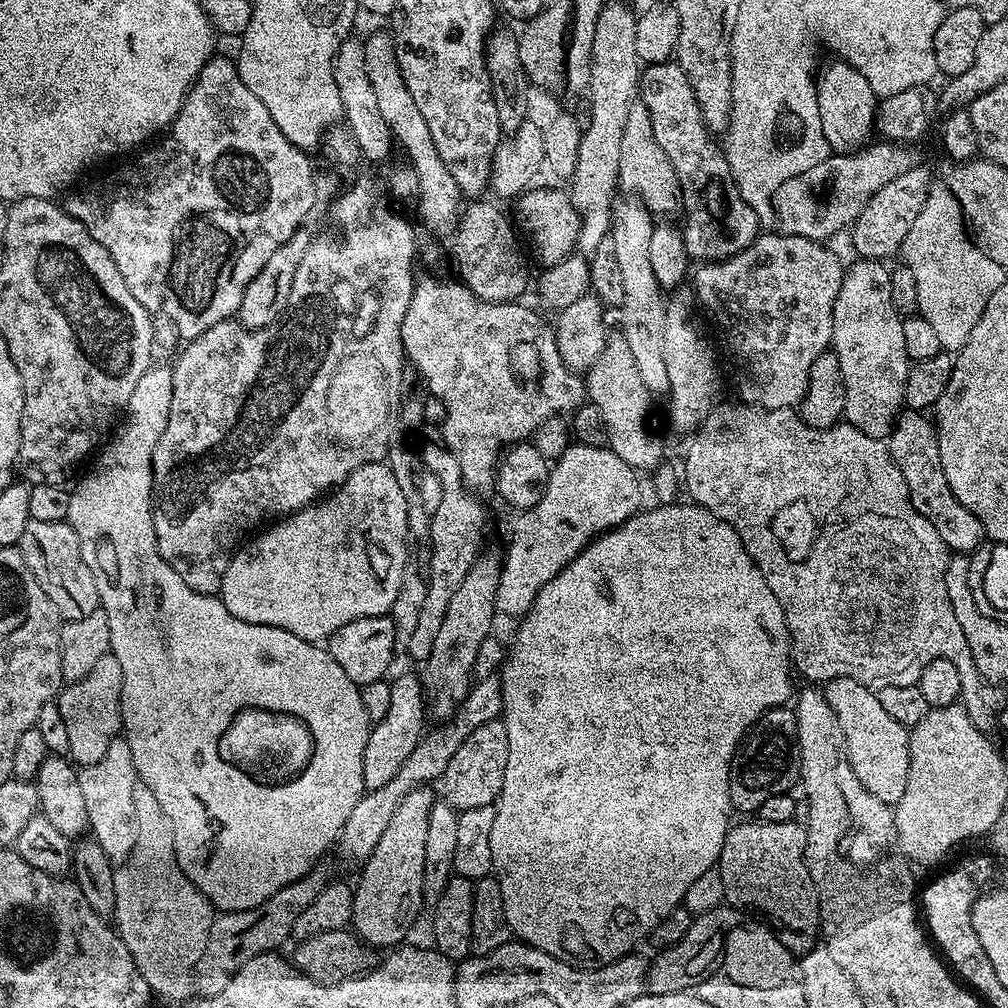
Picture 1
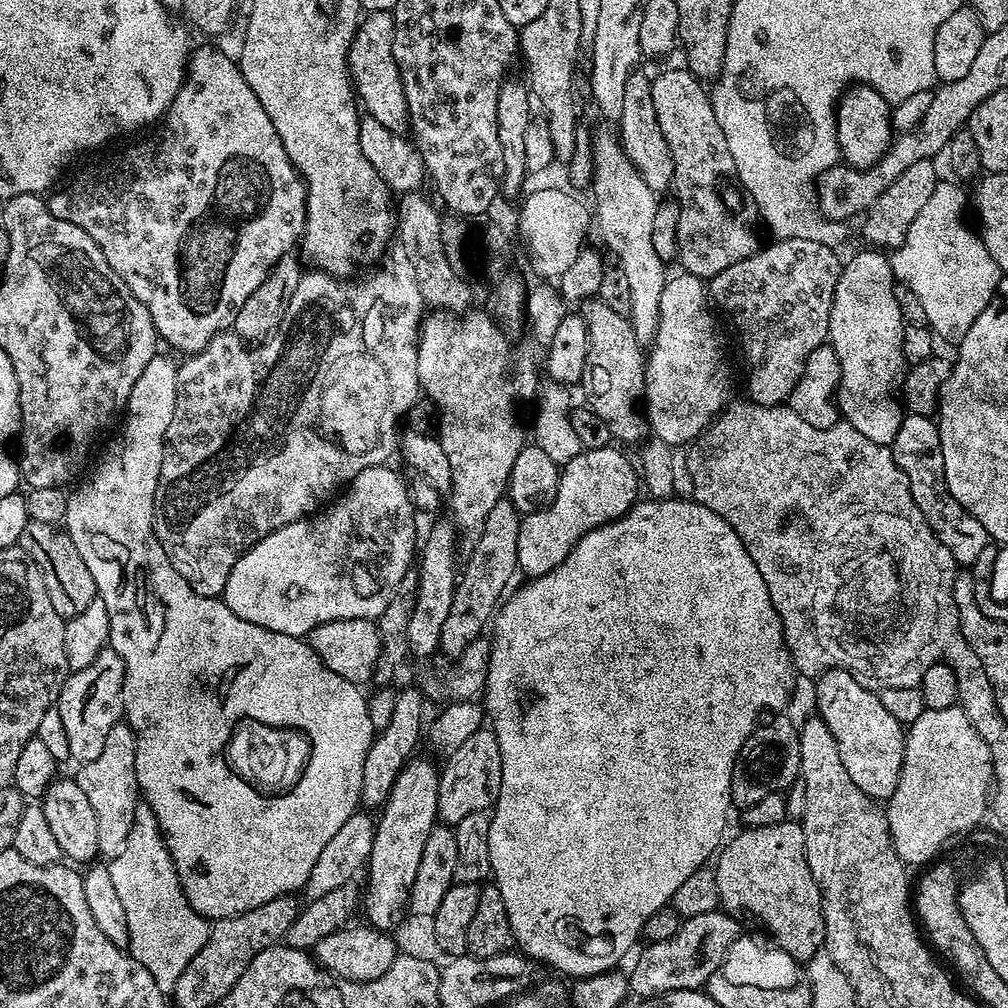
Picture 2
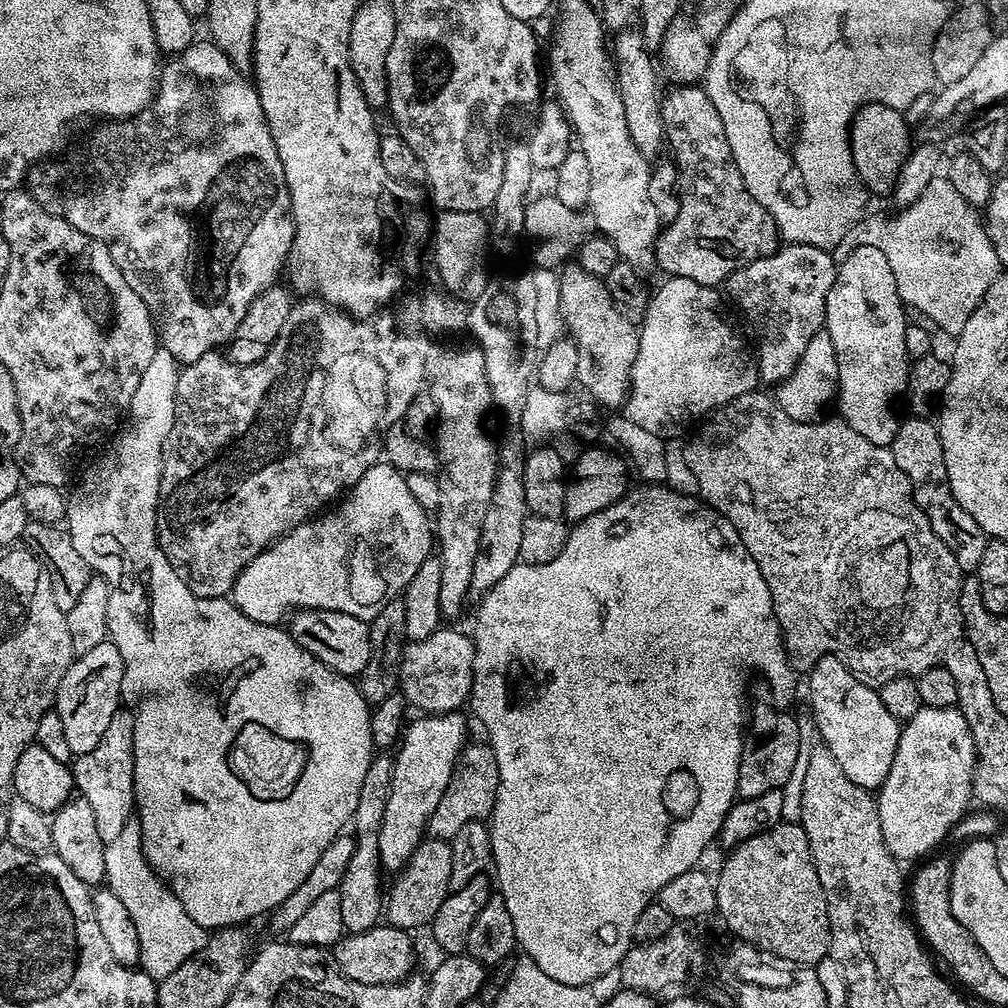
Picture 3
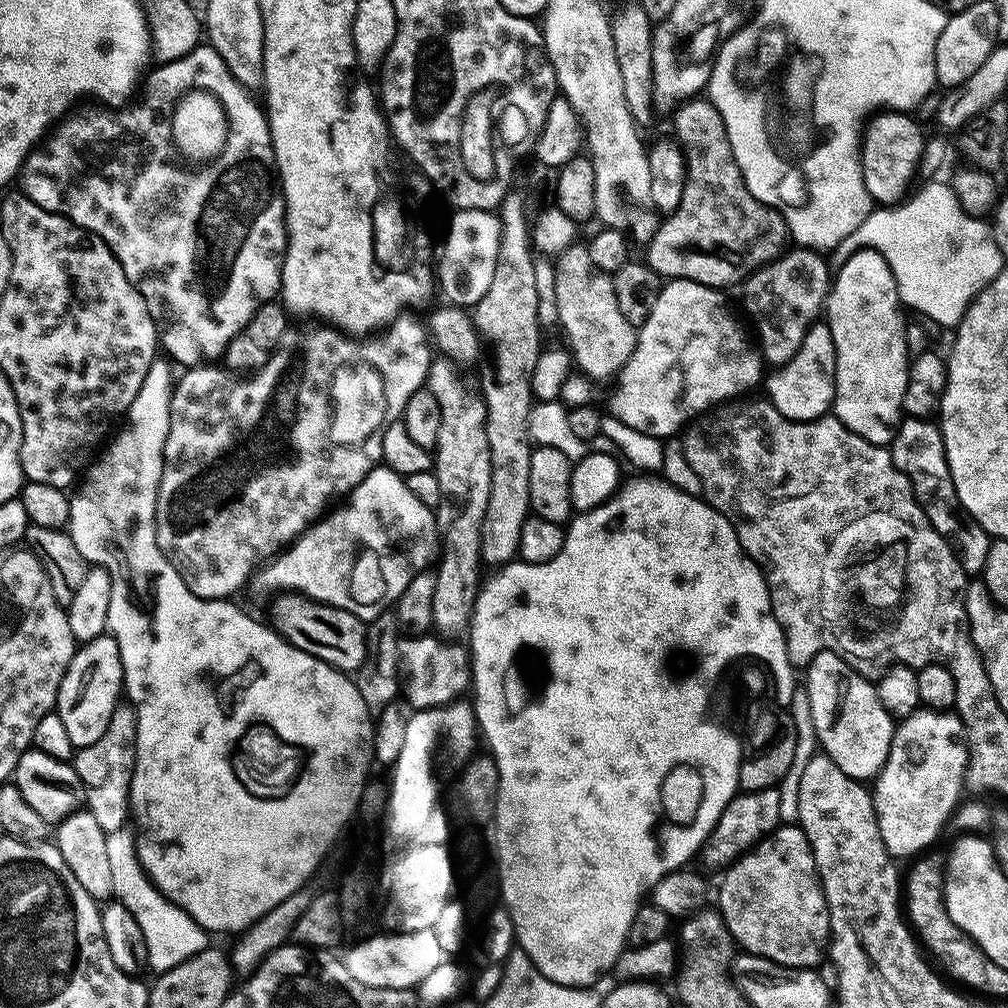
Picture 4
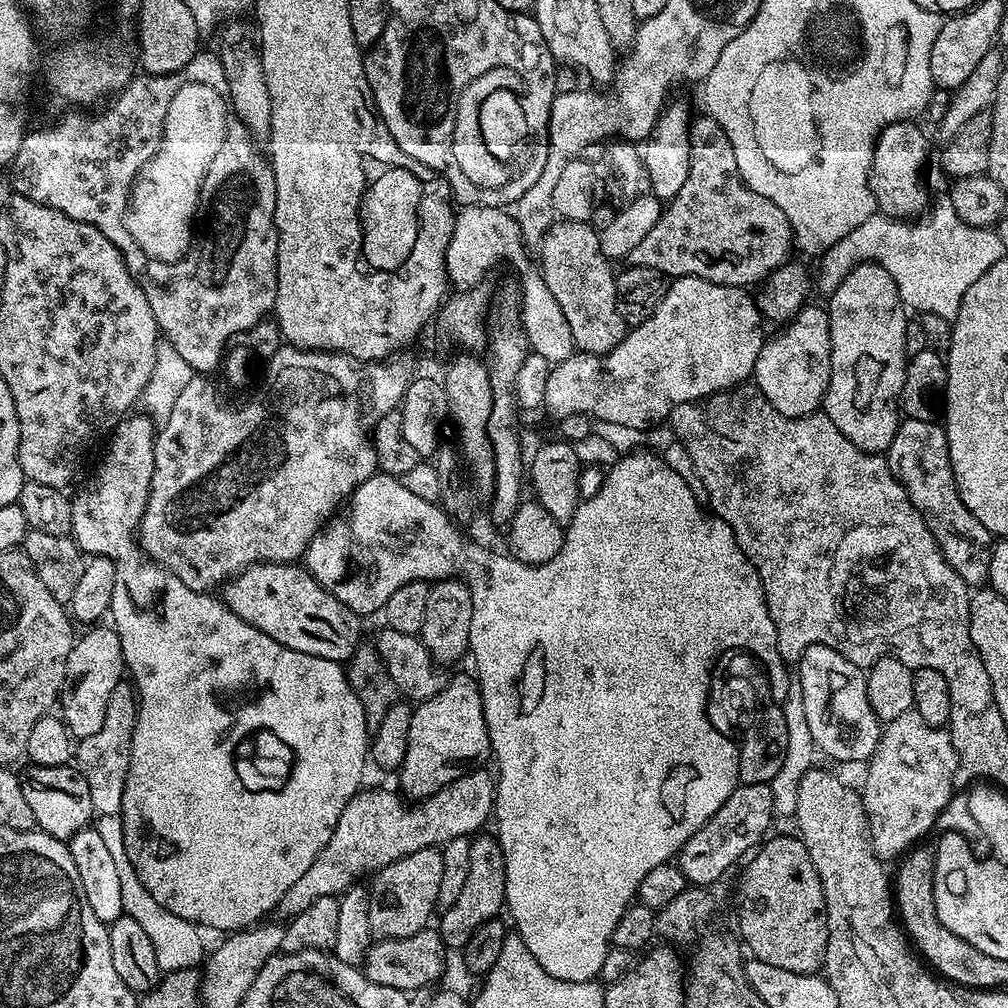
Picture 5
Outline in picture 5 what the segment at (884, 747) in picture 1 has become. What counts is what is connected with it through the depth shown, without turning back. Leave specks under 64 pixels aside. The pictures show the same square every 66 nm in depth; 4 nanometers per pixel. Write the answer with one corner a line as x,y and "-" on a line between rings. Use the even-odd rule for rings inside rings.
812,644
798,661
798,671
802,680
803,709
806,712
806,723
815,747
825,752
832,760
841,760
844,764
867,762
876,753
880,741
882,722
874,714
868,697
868,681
865,669
847,660
838,650
830,646

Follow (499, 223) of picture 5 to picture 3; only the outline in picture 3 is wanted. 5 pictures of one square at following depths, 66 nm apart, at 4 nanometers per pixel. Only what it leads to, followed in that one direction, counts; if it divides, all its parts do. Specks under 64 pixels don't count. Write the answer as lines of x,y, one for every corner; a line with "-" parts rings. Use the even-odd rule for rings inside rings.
439,211
436,215
436,238
434,254
436,266
442,280
442,287
450,296
465,302
476,300
487,286
490,274
480,263
480,246
485,240
488,230
479,212

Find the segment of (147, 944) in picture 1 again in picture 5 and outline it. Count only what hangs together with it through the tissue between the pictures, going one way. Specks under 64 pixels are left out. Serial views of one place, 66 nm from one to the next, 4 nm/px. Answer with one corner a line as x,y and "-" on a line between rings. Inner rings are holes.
119,815
100,816
95,821
94,827
98,830
98,834
102,834
102,842
106,842
106,846
114,858
114,866
118,869
118,883
122,885
124,915
134,918
134,922
140,923
142,930
146,930
150,942
154,946
154,958
158,958
161,973
167,974
187,968
196,968
206,956
204,940
200,937
201,929
195,924
186,922
186,918
178,918
174,914
170,914
170,910
158,906
158,902
154,902
154,898
150,898
146,886
142,886
142,882
138,882
138,874
134,870
134,866
130,866
130,858
126,858
124,827

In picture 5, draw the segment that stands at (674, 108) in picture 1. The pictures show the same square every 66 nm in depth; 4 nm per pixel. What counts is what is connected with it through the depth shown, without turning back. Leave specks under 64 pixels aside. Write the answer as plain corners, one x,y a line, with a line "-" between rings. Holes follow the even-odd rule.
701,114
697,120
695,117
690,123
690,174
686,174
682,190
667,201
657,225
627,256
627,263
637,268
657,268
668,278
697,276
715,284
742,288
759,285
775,268
789,263
791,252
794,252
794,237
786,214
770,198
762,198
762,194
744,185
738,174
734,146
730,146
726,130
718,126
715,118
707,114

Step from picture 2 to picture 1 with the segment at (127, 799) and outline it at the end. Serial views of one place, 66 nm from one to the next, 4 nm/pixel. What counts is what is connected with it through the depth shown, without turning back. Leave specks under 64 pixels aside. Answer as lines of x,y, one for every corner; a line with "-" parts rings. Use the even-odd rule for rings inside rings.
117,738
110,742
106,754
98,758
98,762
83,765
78,772
82,786
82,798
86,802
88,827
97,844
102,846
104,853
112,859
113,865
119,866
127,860
130,850
134,850
136,841
136,819
134,818
134,786
138,783
134,770
134,758
130,754
128,741

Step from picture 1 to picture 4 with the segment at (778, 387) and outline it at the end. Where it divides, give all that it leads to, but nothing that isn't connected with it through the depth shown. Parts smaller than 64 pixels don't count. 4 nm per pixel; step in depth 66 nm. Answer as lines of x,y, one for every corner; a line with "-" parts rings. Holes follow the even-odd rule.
796,246
793,249
793,252
785,251
777,260
757,268
742,284
744,308
756,323
758,347
763,359
772,366
784,364
795,354
808,327
819,317
816,316
819,312
821,315
828,299
829,261
810,248

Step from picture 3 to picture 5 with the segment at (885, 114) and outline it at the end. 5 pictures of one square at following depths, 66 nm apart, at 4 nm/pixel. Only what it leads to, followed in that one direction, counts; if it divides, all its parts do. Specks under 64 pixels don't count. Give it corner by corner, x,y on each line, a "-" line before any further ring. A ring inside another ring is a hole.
899,120
886,126
876,139
868,185
876,199
876,207
885,216
916,218
929,207
924,189
924,163
928,160
928,140
916,122

